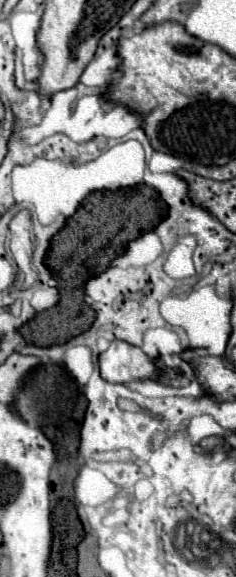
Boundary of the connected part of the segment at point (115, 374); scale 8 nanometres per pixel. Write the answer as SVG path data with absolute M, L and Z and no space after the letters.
M113 341L111 347L99 355L99 367L101 377L109 383L131 383L163 375L147 353L125 341Z

